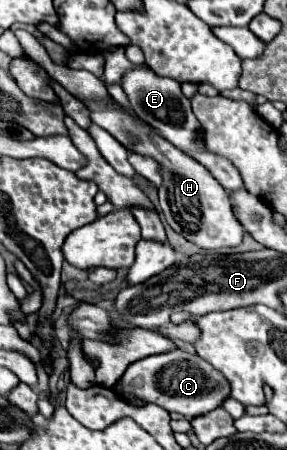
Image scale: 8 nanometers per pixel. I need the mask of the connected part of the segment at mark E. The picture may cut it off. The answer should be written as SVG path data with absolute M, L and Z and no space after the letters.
M136 66L128 74L122 76L120 86L126 92L128 102L130 102L132 110L136 112L136 116L140 120L150 124L160 136L164 136L168 142L172 142L178 150L186 152L188 156L192 156L200 164L204 164L224 188L242 188L244 186L236 166L230 164L230 160L222 158L220 154L214 154L214 152L206 150L206 146L204 146L204 142L198 134L200 132L200 122L196 120L196 116L190 108L190 100L182 94L180 84L174 82L174 78L158 76L158 74L154 74L154 70L146 68L146 66Z

